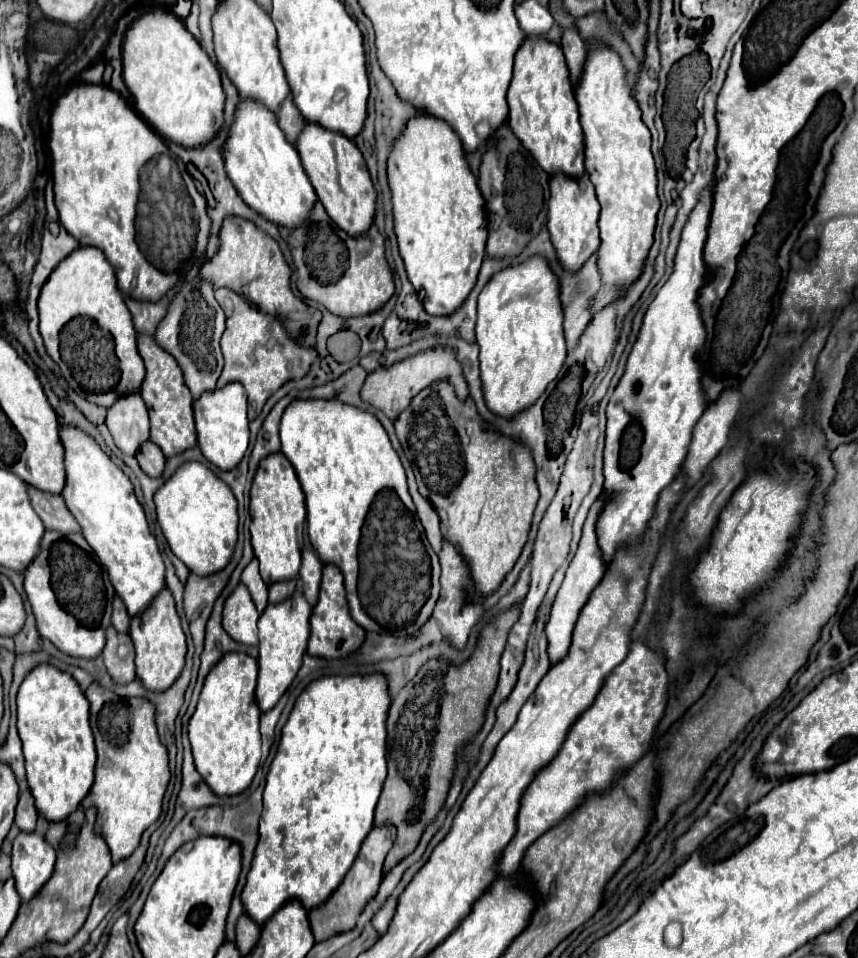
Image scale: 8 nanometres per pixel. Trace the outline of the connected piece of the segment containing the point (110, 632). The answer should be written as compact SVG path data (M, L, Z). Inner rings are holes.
M112 625L106 629L106 645L102 649L104 665L116 683L130 683L134 673L134 647L126 633L118 633Z

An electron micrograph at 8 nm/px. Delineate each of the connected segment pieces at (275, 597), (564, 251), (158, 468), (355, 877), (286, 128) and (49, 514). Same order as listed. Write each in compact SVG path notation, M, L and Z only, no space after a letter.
M290 579L290 581L278 581L274 585L270 585L270 603L278 603L278 601L284 601L286 597L290 597L296 589L296 579Z
M554 173L550 177L548 229L550 229L550 237L556 247L558 259L566 269L580 269L580 265L586 263L586 257L590 257L590 253L594 253L600 247L598 213L600 213L600 205L588 173L584 173L578 179L568 177L564 173Z
M146 441L138 453L136 453L136 459L138 459L138 465L142 467L142 471L150 477L160 477L162 471L164 471L164 453L162 449L158 449L158 445L154 445L152 441Z
M382 825L382 827L372 827L370 833L366 835L360 853L354 861L354 865L350 867L350 871L346 873L344 881L338 885L338 889L324 901L324 905L310 909L308 917L310 917L310 925L312 925L312 933L316 937L316 941L324 941L336 933L342 931L350 931L356 925L356 917L360 915L360 911L364 909L366 901L372 899L378 891L380 879L382 879L382 867L384 867L384 859L386 853L390 851L392 843L396 837L396 829L394 825Z
M286 97L286 99L282 101L282 107L280 107L280 111L278 111L278 125L280 125L280 129L286 133L286 139L288 139L290 143L294 143L296 137L298 137L298 133L302 131L302 127L304 127L304 117L302 117L302 113L296 109L296 105L292 103L292 97Z
M28 485L28 495L30 495L34 511L38 513L46 529L58 529L58 533L80 531L80 525L76 523L74 515L68 511L62 495L44 493L32 485Z

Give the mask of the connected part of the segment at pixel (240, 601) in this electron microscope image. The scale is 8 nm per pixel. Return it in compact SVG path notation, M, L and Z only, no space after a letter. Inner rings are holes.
M238 583L238 587L228 595L224 603L222 625L230 637L242 641L246 645L258 645L258 611L254 601L246 589L246 585Z

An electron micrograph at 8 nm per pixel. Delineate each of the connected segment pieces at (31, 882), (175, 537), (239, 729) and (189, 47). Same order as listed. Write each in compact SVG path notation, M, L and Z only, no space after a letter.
M36 831L18 833L12 845L12 871L22 901L28 901L42 889L54 871L56 851Z
M198 461L182 463L176 473L166 479L164 485L154 493L154 503L158 523L172 553L192 573L214 573L214 569L222 569L222 565L228 565L232 547L238 539L236 497L230 487L214 475L212 469Z
M224 653L222 661L210 669L204 687L200 691L200 699L196 705L194 715L190 717L188 723L188 737L192 743L192 753L194 753L194 763L198 765L198 773L206 777L206 783L214 789L218 795L236 795L244 791L260 765L260 731L258 731L258 721L260 721L260 707L254 697L256 689L256 675L258 675L258 663L246 653Z
M156 7L132 21L122 39L122 79L134 97L138 113L164 139L190 147L202 145L202 141L210 141L210 137L220 131L224 121L224 91L220 72L206 55L202 45L176 15Z

